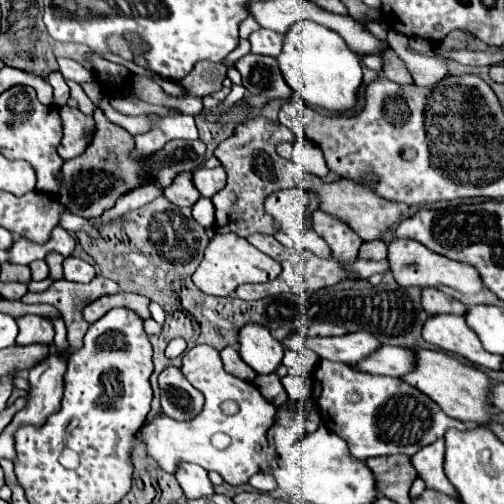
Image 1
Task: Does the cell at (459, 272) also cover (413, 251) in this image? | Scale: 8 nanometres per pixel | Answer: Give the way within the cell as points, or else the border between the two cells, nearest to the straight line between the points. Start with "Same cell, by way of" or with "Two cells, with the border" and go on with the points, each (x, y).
Same cell, by way of (449, 276)

